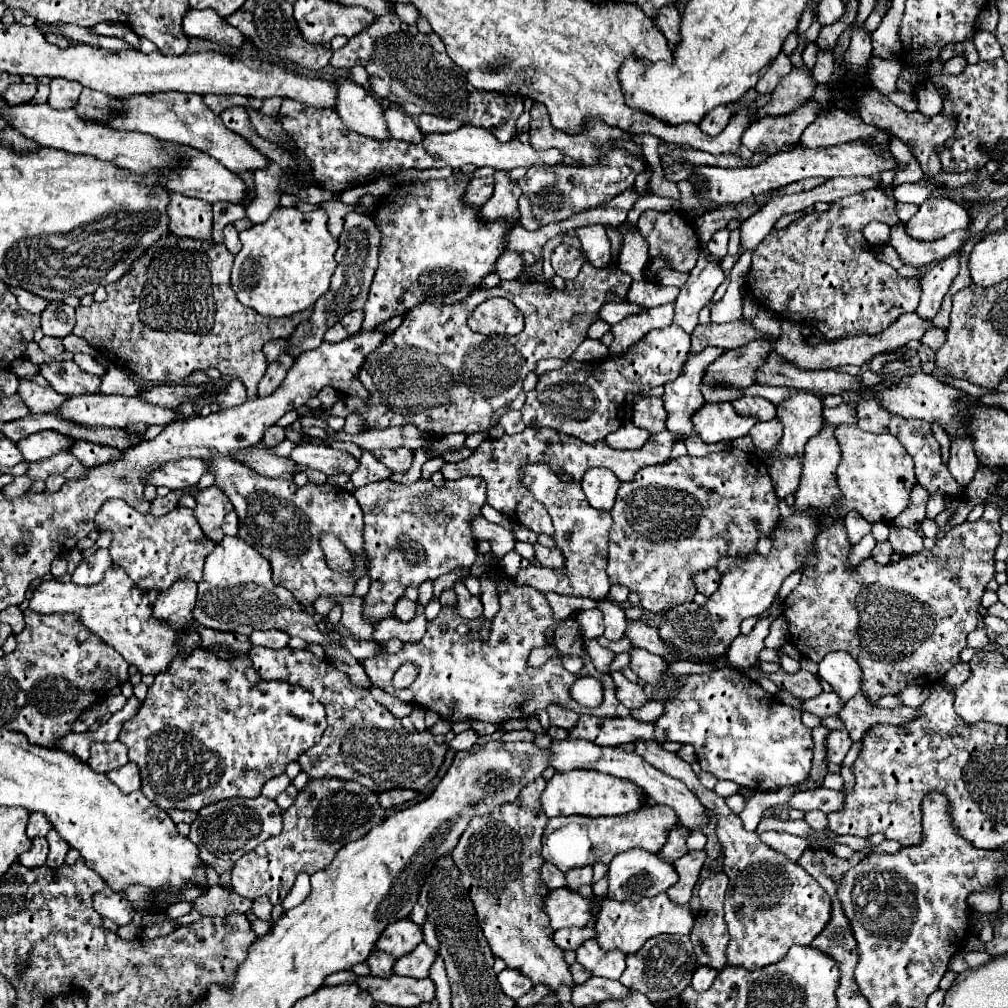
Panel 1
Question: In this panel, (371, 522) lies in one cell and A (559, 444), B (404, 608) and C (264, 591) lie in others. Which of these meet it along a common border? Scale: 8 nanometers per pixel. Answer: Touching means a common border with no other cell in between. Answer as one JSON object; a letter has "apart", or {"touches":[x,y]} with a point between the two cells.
{"A":{"touches":[473,475]},"B":{"touches":[395,603]},"C":"apart"}

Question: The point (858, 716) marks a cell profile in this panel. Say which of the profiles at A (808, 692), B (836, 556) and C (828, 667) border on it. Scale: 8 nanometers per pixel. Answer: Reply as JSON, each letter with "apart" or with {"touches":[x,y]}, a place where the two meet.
{"A":"apart","B":{"touches":[867,697]},"C":{"touches":[853,695]}}

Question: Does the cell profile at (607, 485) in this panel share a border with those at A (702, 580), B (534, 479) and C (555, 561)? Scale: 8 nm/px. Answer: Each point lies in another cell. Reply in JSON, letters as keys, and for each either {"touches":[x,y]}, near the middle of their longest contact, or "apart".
{"A":"apart","B":{"touches":[588,502]},"C":"apart"}

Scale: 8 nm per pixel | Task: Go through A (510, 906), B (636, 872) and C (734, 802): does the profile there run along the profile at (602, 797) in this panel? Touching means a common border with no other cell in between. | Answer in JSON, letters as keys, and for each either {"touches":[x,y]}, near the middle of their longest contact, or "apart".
{"A":{"touches":[540,801]},"B":"apart","C":"apart"}

